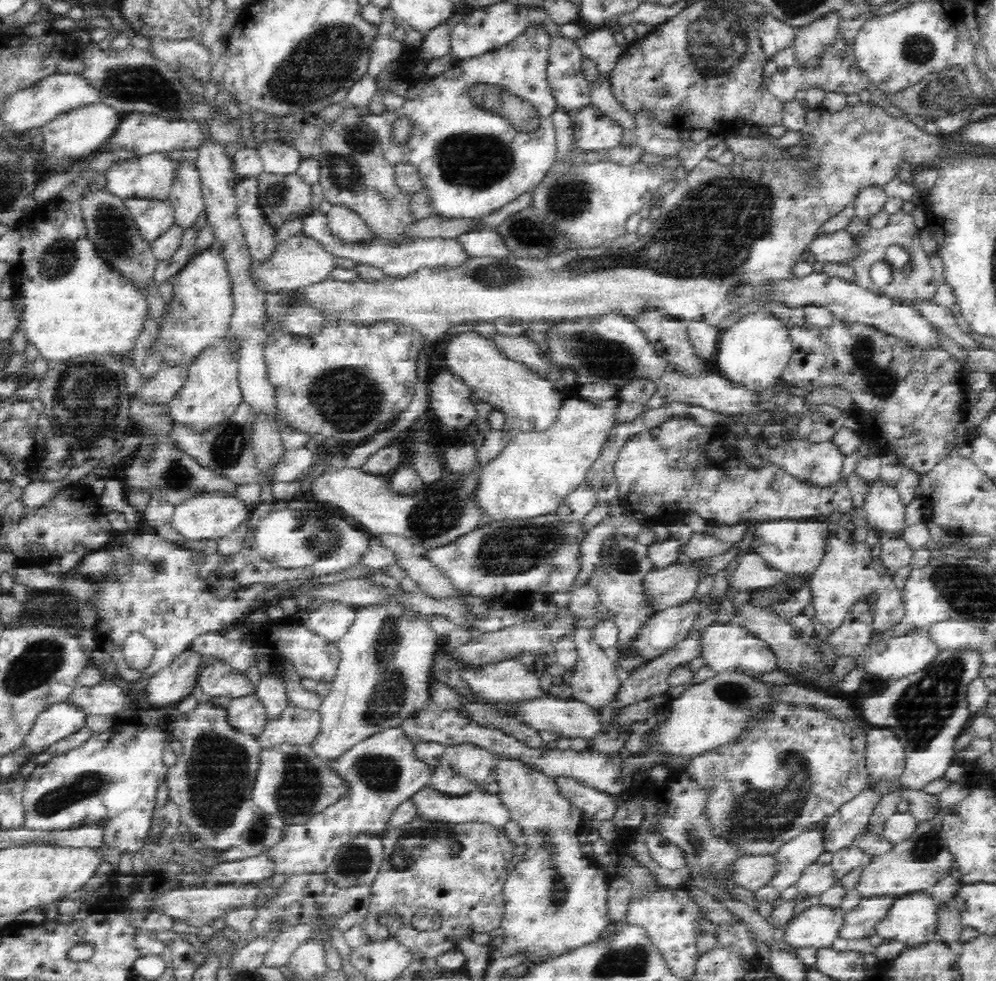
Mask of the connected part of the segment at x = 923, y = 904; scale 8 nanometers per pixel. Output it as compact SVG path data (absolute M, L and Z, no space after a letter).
M930 891L908 893L896 900L884 918L877 920L876 927L888 940L920 944L938 939L938 912Z

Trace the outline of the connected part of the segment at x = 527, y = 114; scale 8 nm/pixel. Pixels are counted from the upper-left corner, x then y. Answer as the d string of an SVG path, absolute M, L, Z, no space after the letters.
M474 84L469 88L470 99L482 109L495 113L512 125L529 131L538 126L536 110L529 101L509 92L498 84Z

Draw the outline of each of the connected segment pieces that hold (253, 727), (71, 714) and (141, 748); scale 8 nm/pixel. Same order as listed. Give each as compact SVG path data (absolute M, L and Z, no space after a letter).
M256 696L231 701L225 710L226 724L242 734L255 736L268 719L266 710Z
M70 699L58 702L44 710L44 713L36 720L26 743L30 747L41 747L68 738L85 728L86 718L88 718L86 712Z
M132 721L117 728L91 735L80 746L54 755L46 764L36 765L21 790L24 828L76 828L97 818L110 817L114 820L106 828L104 844L128 853L142 844L155 792L168 772L162 754L170 748L174 736L167 727L142 727Z

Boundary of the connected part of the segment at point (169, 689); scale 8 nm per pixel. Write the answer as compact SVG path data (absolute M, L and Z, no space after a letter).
M184 649L174 657L168 668L146 679L143 686L148 701L162 707L191 696L198 685L204 655L198 649Z

